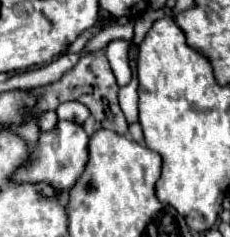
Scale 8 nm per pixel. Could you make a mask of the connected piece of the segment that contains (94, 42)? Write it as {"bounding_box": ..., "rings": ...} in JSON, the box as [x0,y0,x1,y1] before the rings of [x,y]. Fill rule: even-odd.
{"bounding_box":[85,17,133,53],"rings":[[[129,17],[111,19],[109,27],[105,27],[99,35],[95,35],[95,37],[87,43],[85,53],[101,49],[101,47],[105,47],[109,41],[113,41],[113,39],[127,39],[127,41],[133,39],[133,21],[131,21]]]}

